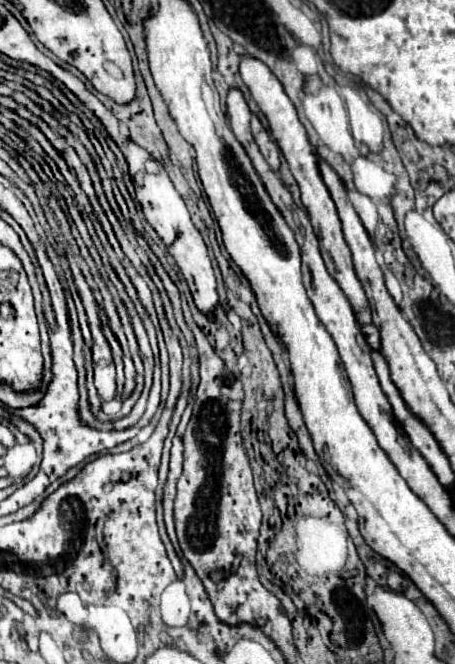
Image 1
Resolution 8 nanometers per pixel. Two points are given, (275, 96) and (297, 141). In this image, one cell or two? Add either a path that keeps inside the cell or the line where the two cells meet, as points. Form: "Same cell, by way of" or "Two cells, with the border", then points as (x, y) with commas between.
Same cell, by way of (280, 118)

